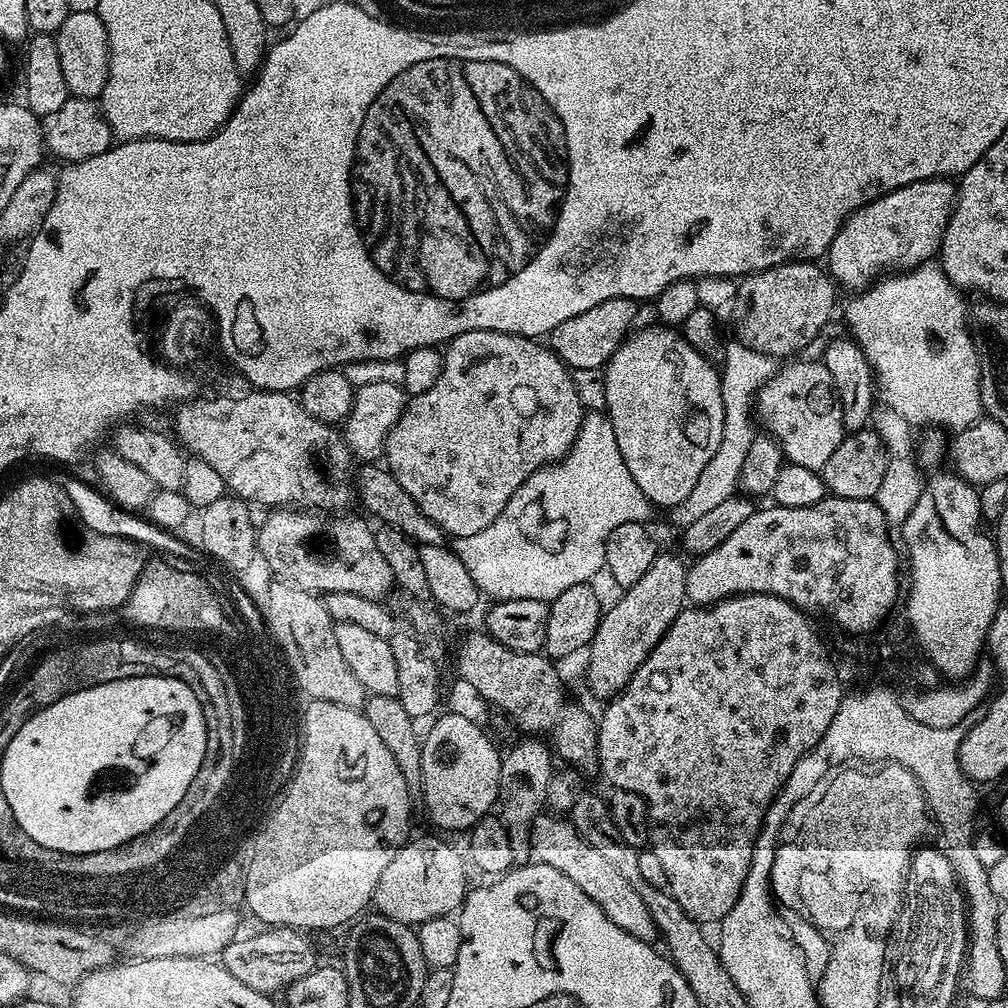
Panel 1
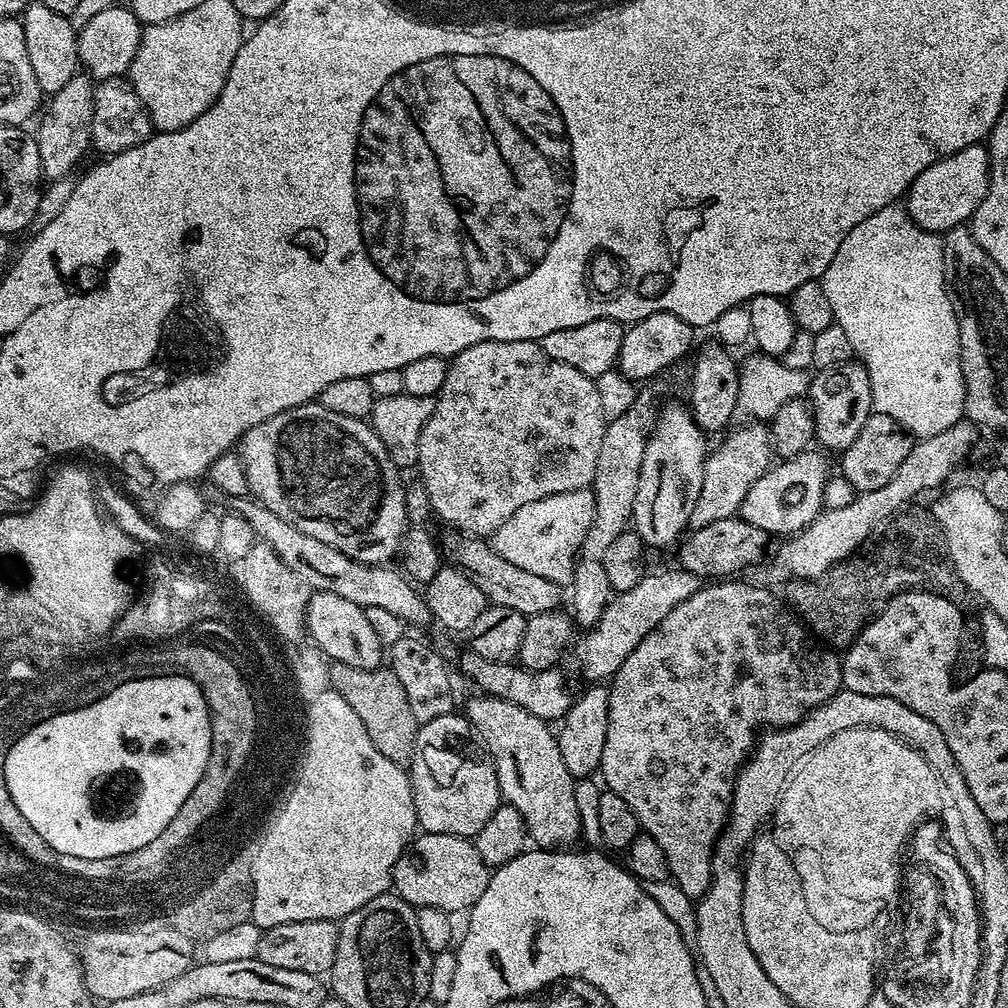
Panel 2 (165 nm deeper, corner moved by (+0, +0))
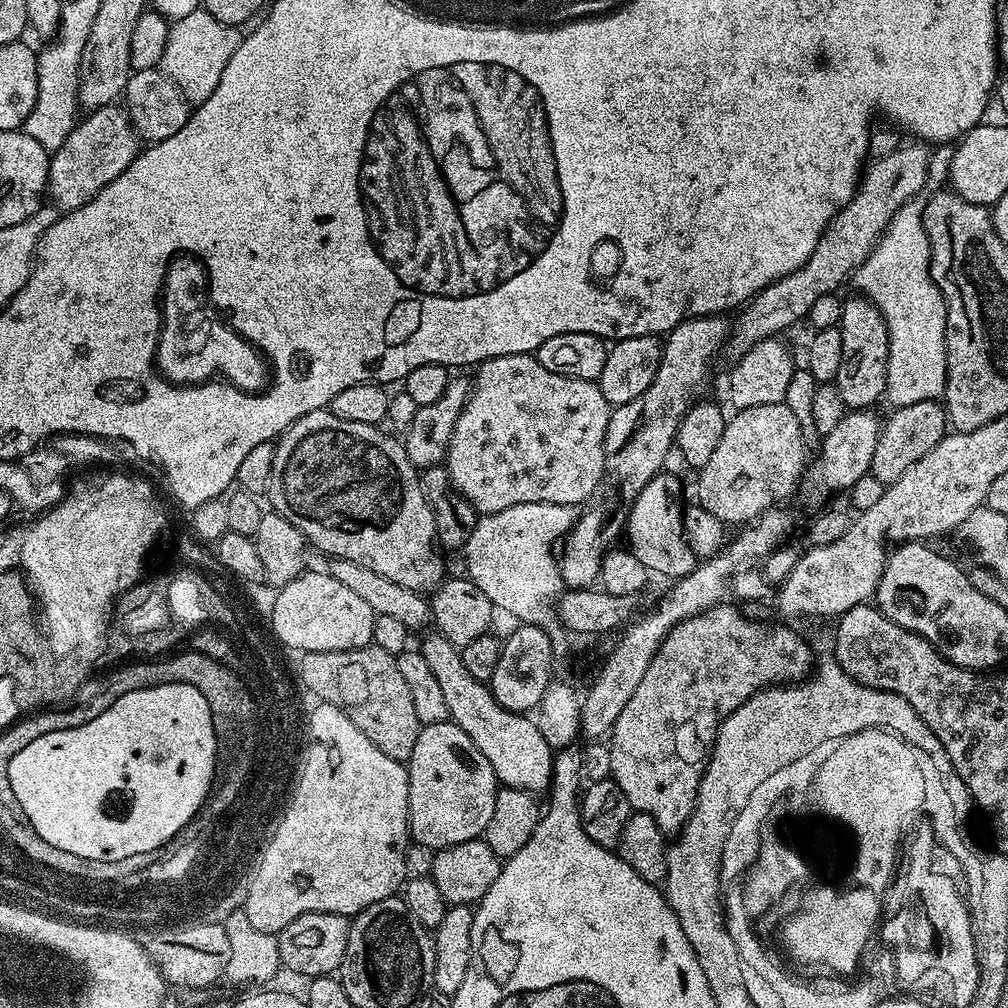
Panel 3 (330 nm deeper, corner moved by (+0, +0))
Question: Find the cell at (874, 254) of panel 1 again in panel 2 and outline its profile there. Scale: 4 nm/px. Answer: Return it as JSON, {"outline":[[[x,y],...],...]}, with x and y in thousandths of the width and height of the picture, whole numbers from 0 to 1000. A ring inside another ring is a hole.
{"outline":[[[975,142],[966,145],[958,145],[958,149],[950,149],[942,153],[937,159],[927,161],[906,181],[899,191],[899,205],[901,215],[915,228],[936,232],[944,226],[959,223],[964,217],[964,213],[970,208],[974,196],[978,196],[980,191],[980,148]]]}

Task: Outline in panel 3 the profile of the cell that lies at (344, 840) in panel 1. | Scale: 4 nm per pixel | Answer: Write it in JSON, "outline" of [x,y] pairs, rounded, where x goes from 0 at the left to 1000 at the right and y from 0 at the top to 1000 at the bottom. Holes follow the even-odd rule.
{"outline":[[[319,697],[317,706],[313,706],[309,711],[310,747],[304,748],[304,762],[300,766],[296,776],[296,784],[292,787],[292,796],[288,796],[288,805],[284,812],[280,812],[278,825],[272,826],[270,841],[264,842],[262,858],[256,859],[254,869],[254,881],[249,881],[242,893],[241,903],[248,913],[248,918],[253,923],[277,927],[292,911],[296,911],[305,905],[322,905],[323,907],[335,907],[346,911],[354,909],[363,899],[371,899],[371,895],[379,895],[383,891],[394,888],[402,876],[405,865],[405,837],[407,838],[407,826],[405,823],[405,764],[398,755],[387,752],[343,712],[339,704],[330,698]]]}

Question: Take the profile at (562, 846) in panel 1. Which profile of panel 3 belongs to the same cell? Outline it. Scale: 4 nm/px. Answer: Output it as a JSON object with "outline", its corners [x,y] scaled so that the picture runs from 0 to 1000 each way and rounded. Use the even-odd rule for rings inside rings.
{"outline":[[[426,627],[426,631],[415,639],[415,645],[423,653],[427,666],[437,678],[447,717],[466,728],[470,740],[474,740],[474,744],[482,748],[493,775],[499,781],[517,782],[529,788],[543,787],[548,777],[550,743],[539,732],[533,715],[527,709],[507,706],[498,701],[488,691],[487,682],[481,676],[470,673],[466,665],[458,661],[456,644],[436,627]]]}

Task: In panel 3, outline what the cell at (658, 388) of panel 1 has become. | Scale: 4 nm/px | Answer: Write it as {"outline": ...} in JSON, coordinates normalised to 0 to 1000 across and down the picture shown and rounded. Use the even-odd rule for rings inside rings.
{"outline":[[[653,470],[633,490],[621,508],[622,543],[643,563],[644,568],[674,573],[690,564],[692,554],[679,533],[679,504],[675,500],[675,476]]]}

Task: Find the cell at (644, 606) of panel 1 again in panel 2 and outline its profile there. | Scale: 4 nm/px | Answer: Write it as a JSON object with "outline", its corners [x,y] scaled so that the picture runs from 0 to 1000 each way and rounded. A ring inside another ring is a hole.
{"outline":[[[738,419],[733,423],[735,425],[728,426],[726,430],[723,428],[717,434],[719,437],[707,448],[705,445],[699,455],[696,486],[692,486],[692,498],[688,498],[688,506],[685,506],[684,525],[689,526],[704,522],[704,518],[727,515],[733,509],[744,482],[748,482],[748,478],[752,478],[752,474],[756,474],[756,470],[768,459],[763,426],[754,419]]]}

